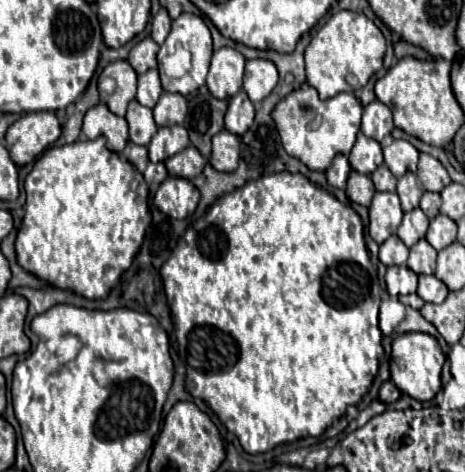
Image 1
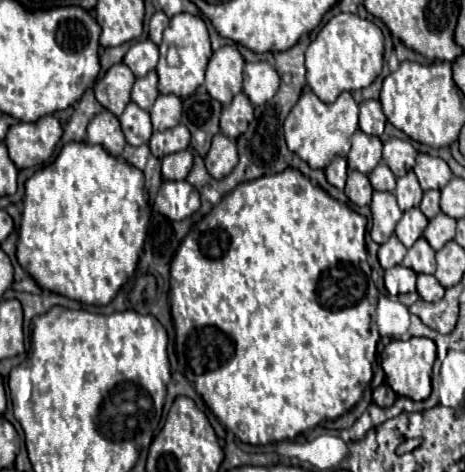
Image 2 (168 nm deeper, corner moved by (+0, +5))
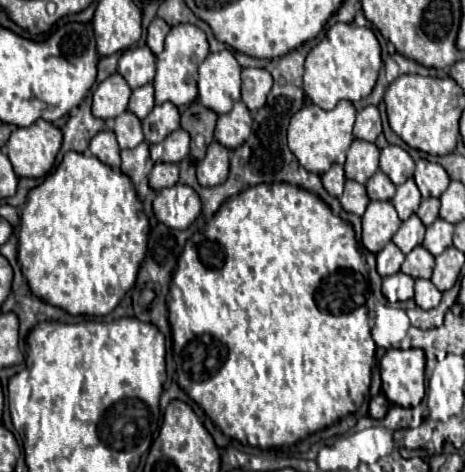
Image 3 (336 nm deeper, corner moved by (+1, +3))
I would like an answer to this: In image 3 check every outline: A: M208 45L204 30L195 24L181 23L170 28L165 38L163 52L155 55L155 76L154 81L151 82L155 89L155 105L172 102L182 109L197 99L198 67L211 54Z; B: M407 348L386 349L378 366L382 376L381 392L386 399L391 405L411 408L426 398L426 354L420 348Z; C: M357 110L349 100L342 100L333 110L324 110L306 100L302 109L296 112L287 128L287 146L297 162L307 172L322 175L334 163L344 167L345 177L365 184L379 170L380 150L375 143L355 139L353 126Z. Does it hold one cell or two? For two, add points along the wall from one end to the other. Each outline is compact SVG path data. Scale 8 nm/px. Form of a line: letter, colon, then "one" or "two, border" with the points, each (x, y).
A: one
B: one
C: two, border (354, 138), (347, 150), (344, 164)

